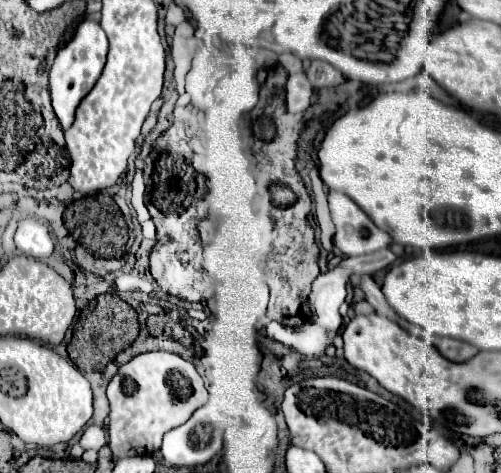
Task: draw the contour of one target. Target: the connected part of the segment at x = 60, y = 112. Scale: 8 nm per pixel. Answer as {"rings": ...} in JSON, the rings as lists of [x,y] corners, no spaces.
{"rings":[[[85,18],[83,22],[79,22],[71,42],[57,52],[53,66],[49,70],[49,90],[51,90],[53,110],[63,126],[63,130],[71,126],[75,108],[79,106],[83,96],[89,94],[89,90],[95,86],[97,78],[101,76],[101,70],[103,70],[105,58],[107,58],[107,50],[109,50],[109,42],[107,42],[107,36],[105,36],[103,28],[99,26],[99,22]]]}

